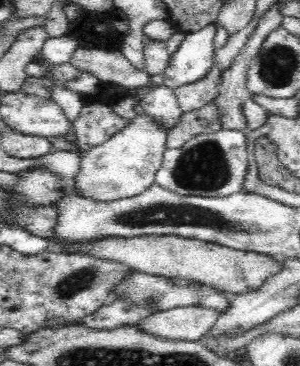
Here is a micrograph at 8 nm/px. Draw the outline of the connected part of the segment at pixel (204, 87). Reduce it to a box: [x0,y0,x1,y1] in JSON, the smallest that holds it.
[174,61,222,112]

